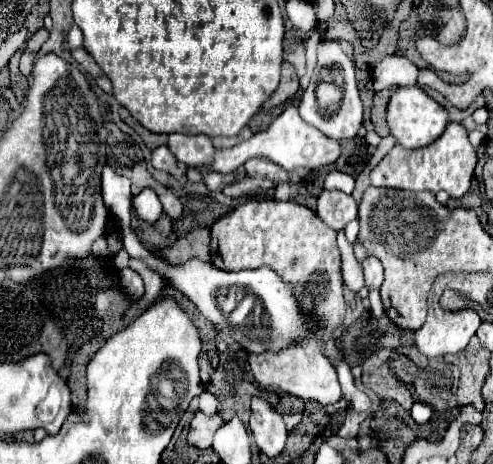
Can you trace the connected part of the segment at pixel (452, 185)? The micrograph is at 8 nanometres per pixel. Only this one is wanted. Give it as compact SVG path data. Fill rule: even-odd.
M449 122L443 136L439 136L433 144L417 150L405 150L401 146L393 146L389 154L373 168L371 186L383 188L401 188L401 190L429 190L439 192L445 190L451 198L461 198L469 192L473 170L477 164L477 152L467 138L467 130L459 122Z

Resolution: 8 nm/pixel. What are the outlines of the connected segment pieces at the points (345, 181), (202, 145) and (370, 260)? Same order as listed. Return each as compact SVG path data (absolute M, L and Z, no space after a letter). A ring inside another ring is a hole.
M337 170L329 172L327 178L325 178L325 190L341 190L345 194L351 194L353 192L353 184L355 184L353 176L337 172Z
M171 134L167 140L167 148L175 156L177 162L183 162L185 166L201 168L207 166L213 160L215 148L209 136L187 136L187 134Z
M367 256L363 262L363 272L365 272L365 286L369 290L373 288L379 288L381 282L383 282L383 266L381 266L381 260L375 258L375 256Z

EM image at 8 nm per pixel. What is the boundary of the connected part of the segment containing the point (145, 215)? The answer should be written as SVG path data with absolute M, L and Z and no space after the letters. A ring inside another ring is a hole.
M143 190L141 194L133 196L133 210L135 216L147 224L155 224L163 214L161 202L153 190Z

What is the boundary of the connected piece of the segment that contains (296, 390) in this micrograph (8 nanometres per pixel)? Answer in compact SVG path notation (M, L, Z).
M315 340L305 344L305 346L289 348L289 350L279 352L279 354L273 354L273 352L249 354L249 366L251 366L255 382L265 386L265 388L277 386L285 394L293 394L293 396L303 398L303 400L315 400L323 406L335 404L343 398L343 390L341 390L341 384L337 380L335 368L331 362L327 362L327 358L323 358Z

